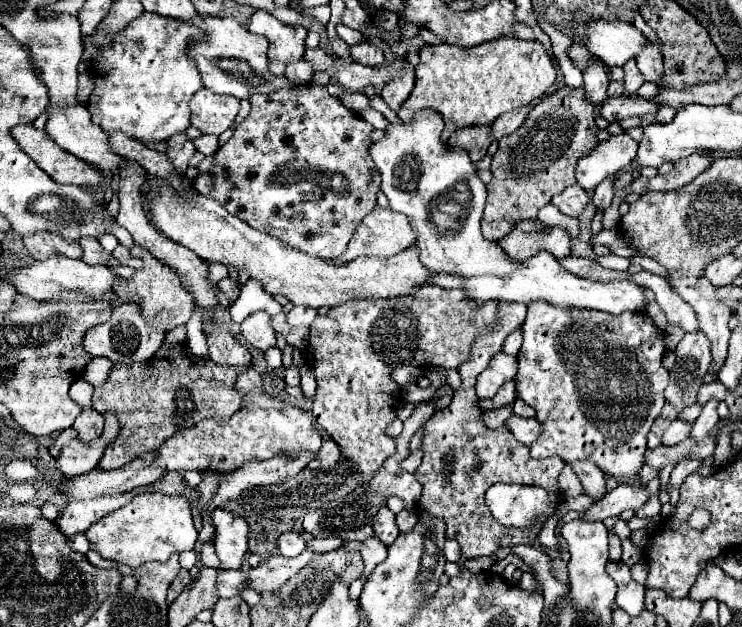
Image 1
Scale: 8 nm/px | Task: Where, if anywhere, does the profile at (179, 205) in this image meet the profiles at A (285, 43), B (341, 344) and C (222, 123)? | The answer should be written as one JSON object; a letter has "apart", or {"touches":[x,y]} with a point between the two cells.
{"A":"apart","B":{"touches":[380,298]},"C":"apart"}

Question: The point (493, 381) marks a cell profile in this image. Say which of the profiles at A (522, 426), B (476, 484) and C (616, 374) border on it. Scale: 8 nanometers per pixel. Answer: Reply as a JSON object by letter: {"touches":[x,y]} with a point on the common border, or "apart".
{"A":"apart","B":{"touches":[480,372]},"C":{"touches":[517,368]}}

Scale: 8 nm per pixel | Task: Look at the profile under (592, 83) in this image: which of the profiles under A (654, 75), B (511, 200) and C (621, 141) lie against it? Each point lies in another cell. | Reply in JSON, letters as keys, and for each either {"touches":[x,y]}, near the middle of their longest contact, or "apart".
{"A":"apart","B":{"touches":[588,98]},"C":"apart"}

